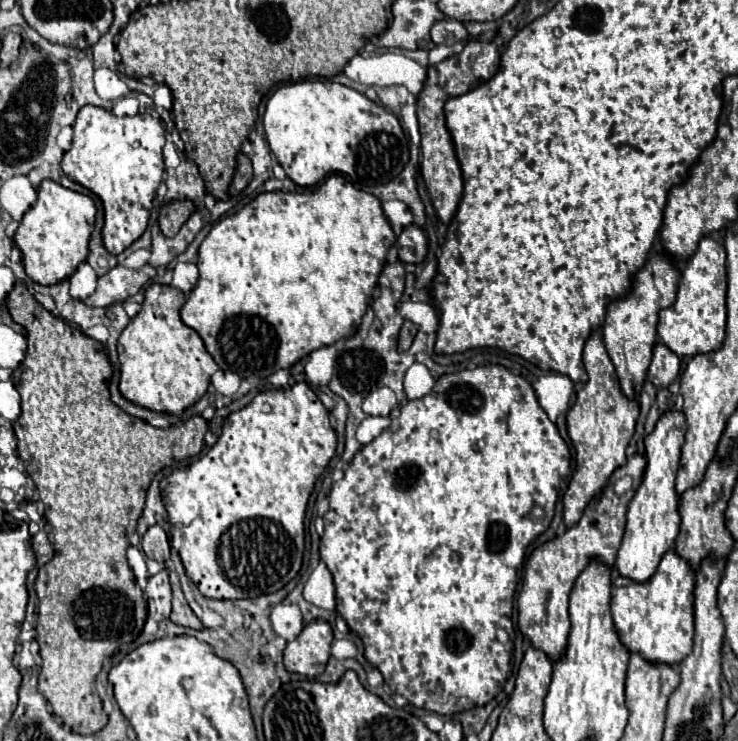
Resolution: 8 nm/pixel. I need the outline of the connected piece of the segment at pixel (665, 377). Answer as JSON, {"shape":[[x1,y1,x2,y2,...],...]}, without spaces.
{"shape":[[658,342,652,350,652,362,648,368,648,380,656,388,666,388,674,382,680,372,680,358,662,342]]}

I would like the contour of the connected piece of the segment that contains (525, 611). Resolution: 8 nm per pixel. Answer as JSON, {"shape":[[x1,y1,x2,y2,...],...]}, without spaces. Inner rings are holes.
{"shape":[[638,454,630,456,624,466,616,468,614,474,608,478,604,490,590,500,590,504,584,510,584,516,578,524,568,528,564,534,554,536,552,540,540,544,534,548,526,562,526,574,522,582,522,590,518,594,518,626,522,634,532,642,532,646,544,650,550,660,558,660,562,656,562,650,566,648,566,638,570,630,570,618,568,618,568,596,574,586,576,576,588,566,590,558,598,558,606,562,608,566,614,566,616,552,622,544,624,526,626,526,626,510,628,504,640,486,642,474,646,468,646,460],[622,476,632,478,630,490,624,494,614,492,616,480]]}

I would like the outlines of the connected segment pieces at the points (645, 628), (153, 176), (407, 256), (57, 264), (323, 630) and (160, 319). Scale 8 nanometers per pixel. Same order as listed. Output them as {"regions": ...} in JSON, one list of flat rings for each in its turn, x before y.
{"regions":[[[676,550,664,554,658,570,646,582,634,582,626,576,614,578,610,606,616,630,630,652,640,652,650,662,666,662,672,666,692,652,694,570]],[[84,106,78,112,78,118,74,122,72,148,64,152,60,166,70,180,82,184,84,188,88,188,92,194,100,198,104,206,102,242,110,254,122,254,134,240,142,236,142,232,148,226,152,200,156,196,156,188,162,182,162,174,164,174,162,146,164,146,164,126,148,112,140,112,136,116,122,116,122,118,96,106]],[[410,224,402,230,402,234,396,240,398,246,398,258,402,262,412,262,418,264,426,256,426,236,420,226]],[[42,180,36,204,24,214,14,234,14,244,22,252,22,264,30,280,52,286,68,278,88,254,88,240,94,230,96,206,90,196,72,192,54,180]],[[314,620,304,626,298,638,288,642,284,650,284,668,310,680,318,678,330,658,332,640,330,624,324,620]],[[148,286,142,310,130,320,118,338,118,388,120,394,136,406,162,414,182,414,206,394,210,376,218,370,218,364,206,352,198,332,180,320,180,308,184,302,184,292,172,286]]]}

